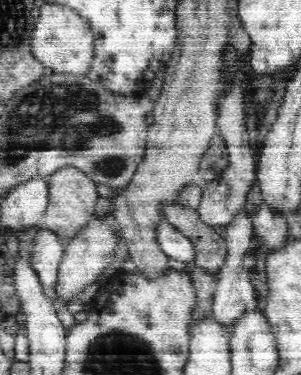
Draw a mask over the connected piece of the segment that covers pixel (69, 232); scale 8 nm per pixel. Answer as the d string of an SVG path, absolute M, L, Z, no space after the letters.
M65 167L47 178L48 205L42 215L40 225L56 231L58 235L67 239L74 238L92 220L96 219L95 207L100 198L96 189L96 184L81 171L74 167Z

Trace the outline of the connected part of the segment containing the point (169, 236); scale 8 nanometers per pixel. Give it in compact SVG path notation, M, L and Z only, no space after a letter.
M167 221L161 226L161 247L170 258L194 263L196 244L193 238L186 236L182 230Z

